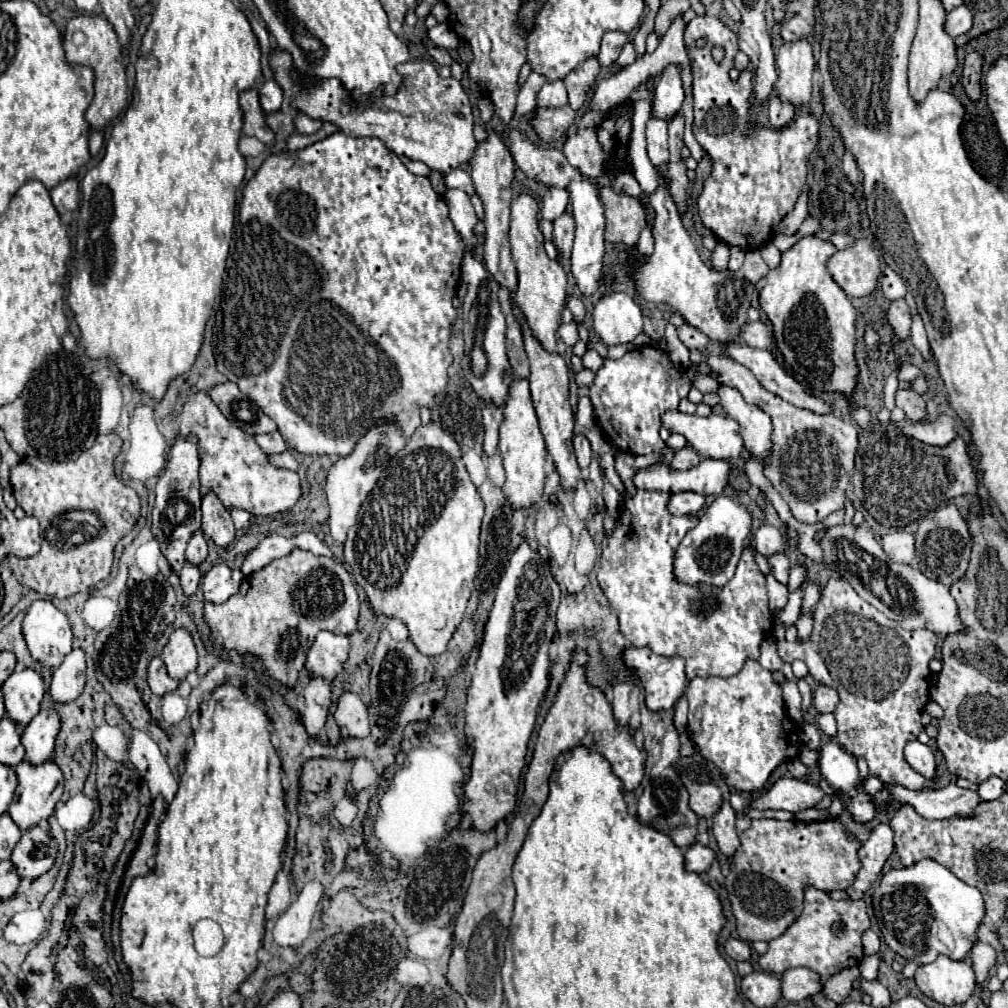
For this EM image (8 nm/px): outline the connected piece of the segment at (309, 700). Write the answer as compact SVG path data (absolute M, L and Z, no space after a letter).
M311 679L305 687L303 699L303 725L311 737L317 737L331 705L331 685L325 679Z

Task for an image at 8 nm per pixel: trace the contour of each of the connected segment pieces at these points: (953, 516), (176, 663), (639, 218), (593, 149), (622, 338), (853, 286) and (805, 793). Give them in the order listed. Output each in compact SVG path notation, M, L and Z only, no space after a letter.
M955 505L939 507L933 515L921 519L915 539L917 539L915 561L917 561L917 565L925 577L937 579L949 587L955 581L959 581L965 575L965 571L969 569L971 535L969 535L969 527L967 527L965 517L959 513L959 509Z
M175 629L171 633L169 643L163 647L161 659L167 665L169 677L177 681L183 681L191 671L197 669L197 649L187 629Z
M611 187L601 189L601 201L605 205L605 239L611 243L635 245L641 229L645 227L645 209L641 203L627 195L617 195Z
M593 129L571 131L563 145L563 153L569 165L581 171L585 177L599 177L605 173L605 155L601 155L601 147Z
M625 293L603 295L593 309L593 329L605 345L629 343L643 331L641 307Z
M855 239L847 249L839 249L827 259L827 271L847 297L865 297L877 287L881 275L881 261L871 241Z
M781 777L773 783L773 787L765 795L753 799L749 805L759 811L781 809L781 811L799 813L809 807L815 807L823 795L825 793L819 787L809 785L807 781L793 779L793 777Z

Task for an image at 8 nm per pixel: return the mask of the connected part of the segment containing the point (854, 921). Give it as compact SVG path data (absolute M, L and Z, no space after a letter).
M815 887L805 889L803 913L785 929L783 935L769 941L767 953L759 957L759 965L767 973L781 975L791 967L809 967L819 973L821 983L825 983L833 973L859 965L863 959L861 935L869 927L865 901L841 899L833 901L823 891Z

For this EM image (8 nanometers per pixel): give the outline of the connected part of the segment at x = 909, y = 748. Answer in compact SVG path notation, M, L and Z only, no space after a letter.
M919 741L907 743L905 745L905 759L923 777L927 777L927 779L935 777L935 757L927 745L923 745Z

